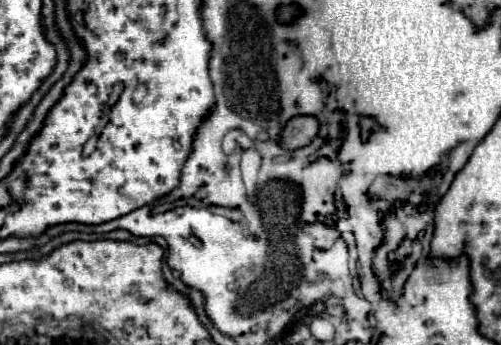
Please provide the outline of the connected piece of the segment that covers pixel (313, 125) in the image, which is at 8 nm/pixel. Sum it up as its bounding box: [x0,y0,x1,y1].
[281,115,319,149]

